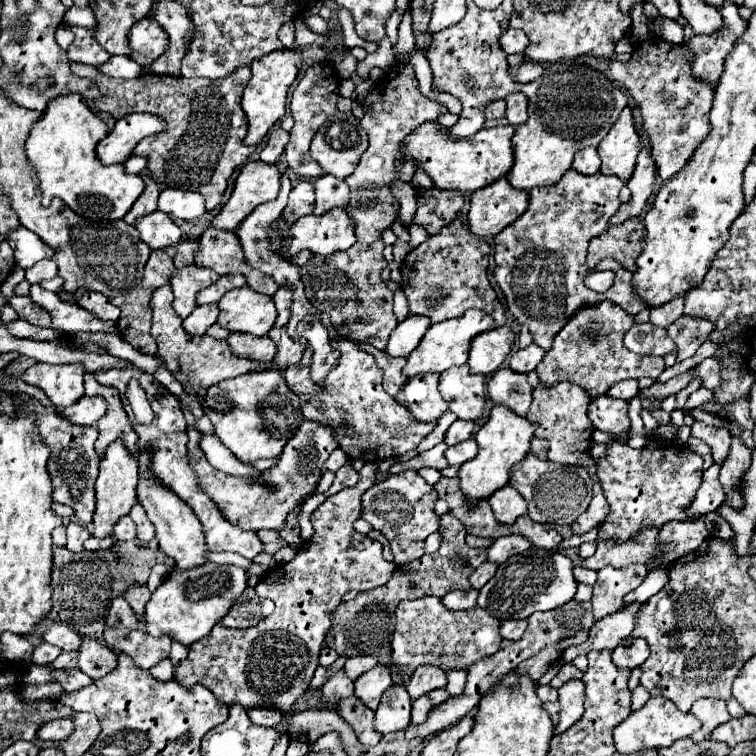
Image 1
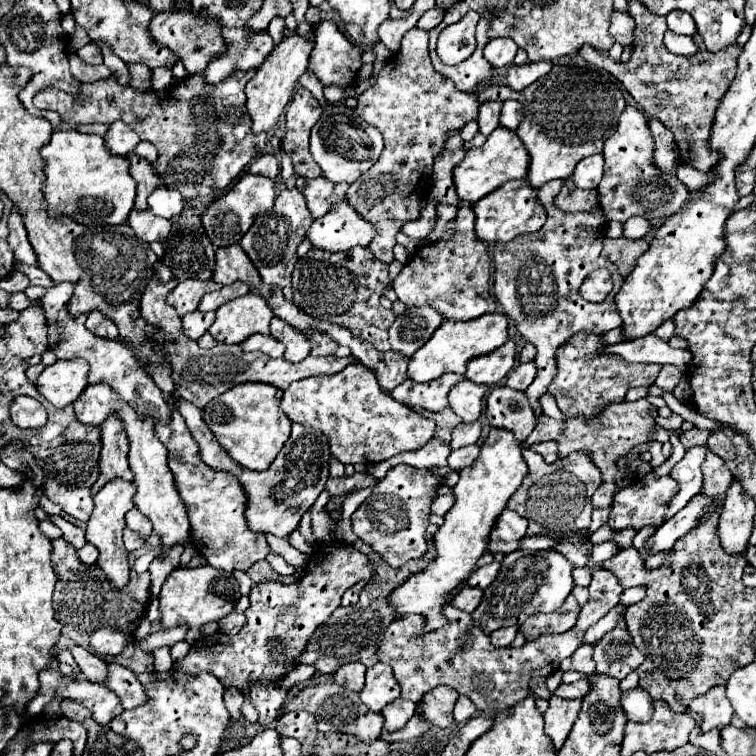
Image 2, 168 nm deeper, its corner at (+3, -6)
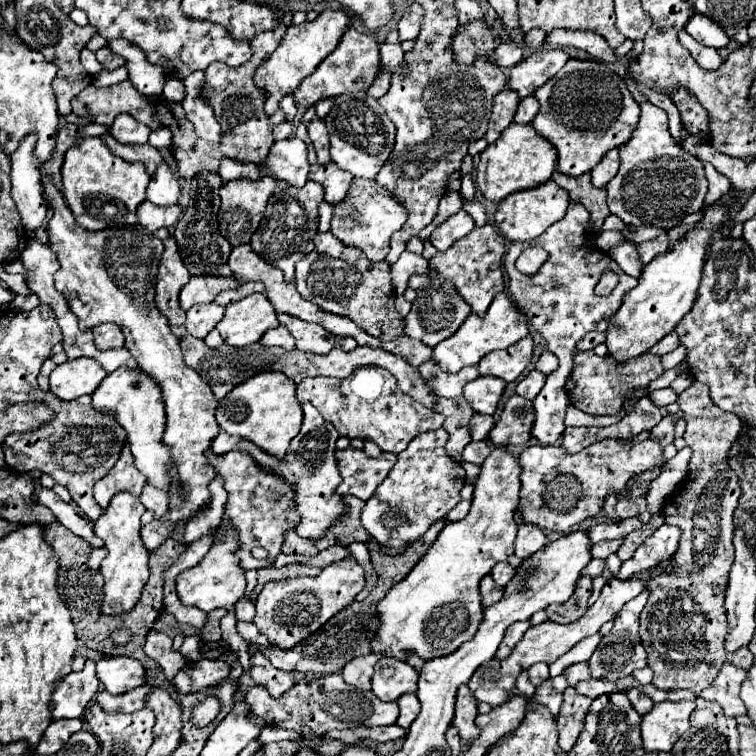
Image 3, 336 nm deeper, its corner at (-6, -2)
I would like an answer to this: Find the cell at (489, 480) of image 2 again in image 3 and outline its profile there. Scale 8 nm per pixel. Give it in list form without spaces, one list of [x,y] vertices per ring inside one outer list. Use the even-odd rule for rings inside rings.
[[[495,448],[481,466],[469,514],[459,522],[445,524],[431,550],[427,550],[427,554],[413,566],[413,570],[401,582],[397,582],[383,600],[377,602],[379,630],[375,634],[375,640],[371,642],[371,654],[405,662],[407,652],[413,652],[421,660],[433,660],[455,652],[463,642],[475,636],[483,620],[479,582],[485,574],[493,570],[497,562],[507,560],[515,552],[513,542],[517,536],[517,524],[513,516],[519,504],[519,490],[519,460],[505,448]]]

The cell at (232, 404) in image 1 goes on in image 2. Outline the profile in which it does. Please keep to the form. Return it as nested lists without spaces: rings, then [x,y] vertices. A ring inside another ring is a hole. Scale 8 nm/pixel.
[[[238,384],[204,406],[204,422],[220,446],[248,470],[266,470],[290,436],[290,418],[280,410],[282,390],[270,384]]]

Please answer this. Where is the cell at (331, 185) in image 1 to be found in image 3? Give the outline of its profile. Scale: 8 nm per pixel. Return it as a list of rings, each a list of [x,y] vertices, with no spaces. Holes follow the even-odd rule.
[[[329,160],[327,164],[313,164],[309,170],[309,180],[319,182],[325,188],[325,202],[335,206],[347,194],[353,176],[335,166],[333,160]]]

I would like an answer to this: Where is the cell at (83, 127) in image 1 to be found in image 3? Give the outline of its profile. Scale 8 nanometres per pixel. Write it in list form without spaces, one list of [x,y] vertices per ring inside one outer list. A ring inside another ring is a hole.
[[[83,138],[65,154],[61,168],[65,202],[71,208],[79,226],[87,230],[103,230],[103,220],[111,224],[135,224],[137,206],[145,200],[149,174],[141,162],[131,164],[113,156],[101,138]]]

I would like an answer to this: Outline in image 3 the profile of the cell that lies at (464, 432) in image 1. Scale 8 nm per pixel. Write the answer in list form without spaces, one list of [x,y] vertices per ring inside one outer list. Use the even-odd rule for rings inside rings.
[[[475,414],[469,422],[469,430],[471,430],[471,438],[473,440],[485,440],[487,434],[491,432],[491,428],[495,426],[495,418],[493,416],[485,416],[485,414]]]

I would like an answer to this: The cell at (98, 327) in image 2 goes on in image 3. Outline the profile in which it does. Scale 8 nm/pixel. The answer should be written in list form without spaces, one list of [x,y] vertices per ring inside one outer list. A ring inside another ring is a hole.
[[[103,324],[103,326],[97,326],[95,332],[95,346],[99,350],[109,350],[109,348],[123,348],[123,332],[119,330],[119,326],[115,324]]]

